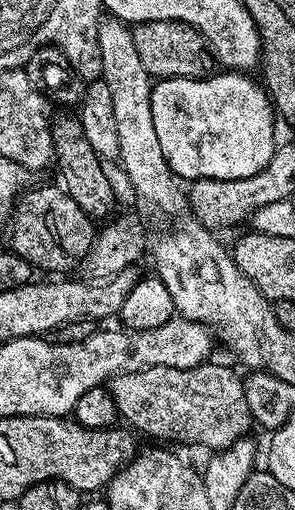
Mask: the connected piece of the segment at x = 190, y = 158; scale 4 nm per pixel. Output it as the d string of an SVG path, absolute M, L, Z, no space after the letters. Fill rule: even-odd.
M220 70L203 78L173 76L153 83L150 110L154 116L154 134L158 134L158 143L162 145L170 170L181 181L250 178L250 174L258 174L258 170L268 165L278 147L278 116L267 91L252 78L243 72Z

